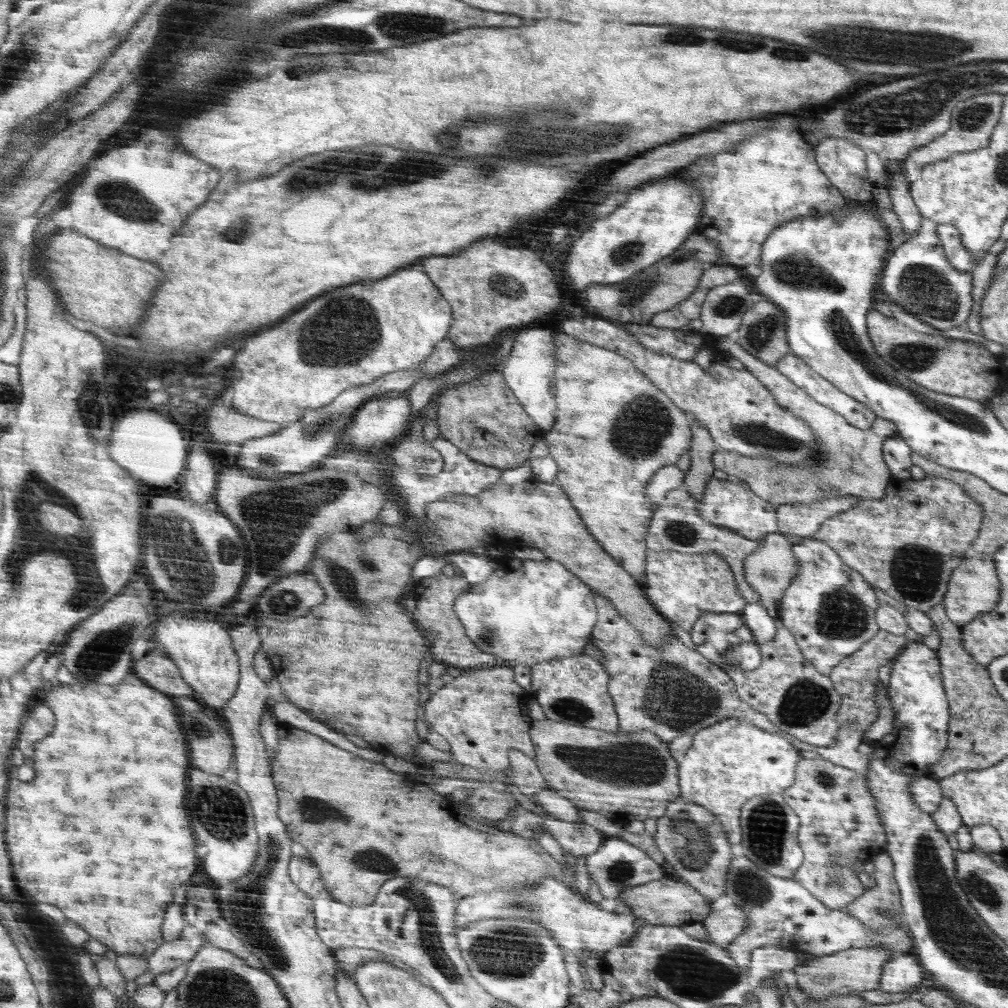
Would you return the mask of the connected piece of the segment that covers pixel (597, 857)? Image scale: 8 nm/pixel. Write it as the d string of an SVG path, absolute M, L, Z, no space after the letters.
M606 837L594 854L586 857L588 880L598 886L604 899L618 900L630 888L660 880L665 875L660 865L641 849L618 837Z

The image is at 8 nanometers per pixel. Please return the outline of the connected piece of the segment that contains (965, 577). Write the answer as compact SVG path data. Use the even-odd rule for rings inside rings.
M972 552L971 556L965 556L962 559L962 564L957 566L953 571L952 578L949 580L948 590L944 596L944 606L946 616L950 619L950 622L959 626L973 622L978 618L980 613L990 612L994 607L998 606L998 601L1001 598L1001 578L997 574L996 562L993 560L993 556L986 556Z

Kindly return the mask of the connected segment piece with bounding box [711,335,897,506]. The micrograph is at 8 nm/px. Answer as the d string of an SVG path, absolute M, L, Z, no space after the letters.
M716 336L716 350L744 364L746 370L753 373L762 384L777 397L777 402L789 412L800 415L815 431L821 460L812 467L790 467L778 465L771 459L761 457L742 457L737 452L719 449L712 456L711 462L715 470L722 470L731 480L744 482L756 496L771 502L775 506L794 503L812 503L830 497L854 495L862 499L883 499L888 484L892 481L891 473L885 464L882 447L887 439L897 436L897 429L892 421L876 418L869 430L858 429L850 425L840 414L833 412L825 405L819 404L810 397L805 389L798 387L789 377L774 365L764 363L743 349L734 336Z

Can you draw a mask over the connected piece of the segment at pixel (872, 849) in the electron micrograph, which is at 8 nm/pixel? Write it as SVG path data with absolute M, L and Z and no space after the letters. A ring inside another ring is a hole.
M820 756L801 758L794 782L782 796L800 819L798 840L804 860L793 873L793 880L804 885L828 909L844 910L866 892L854 864L884 853L889 844L888 831L876 807L868 777ZM818 834L824 834L827 842L817 841Z

